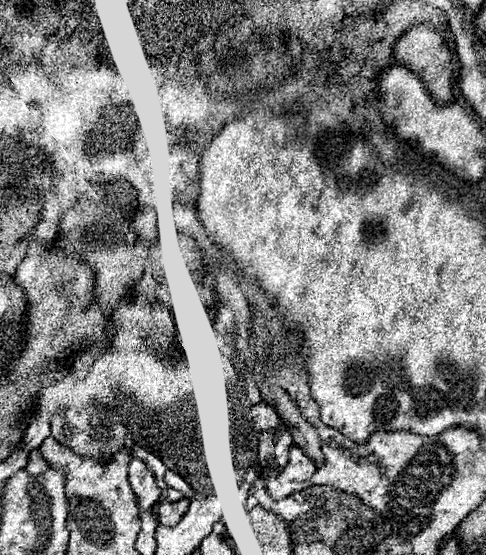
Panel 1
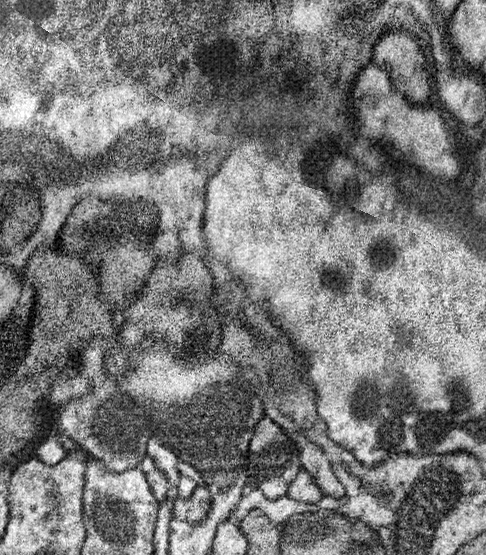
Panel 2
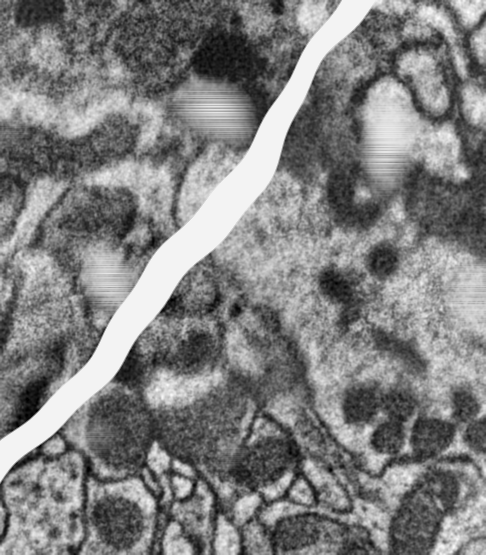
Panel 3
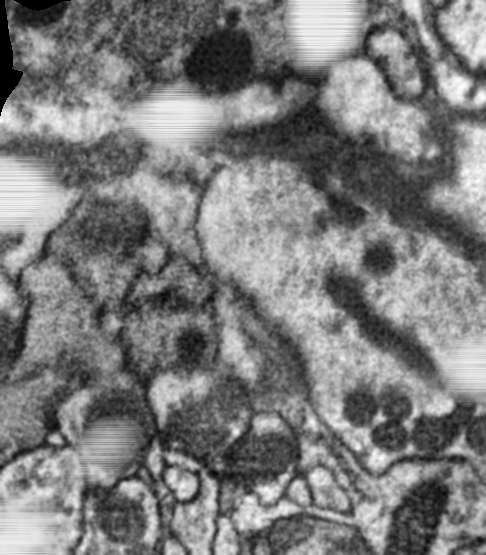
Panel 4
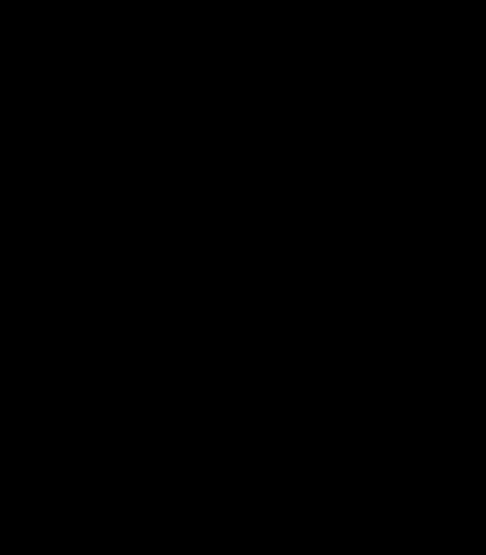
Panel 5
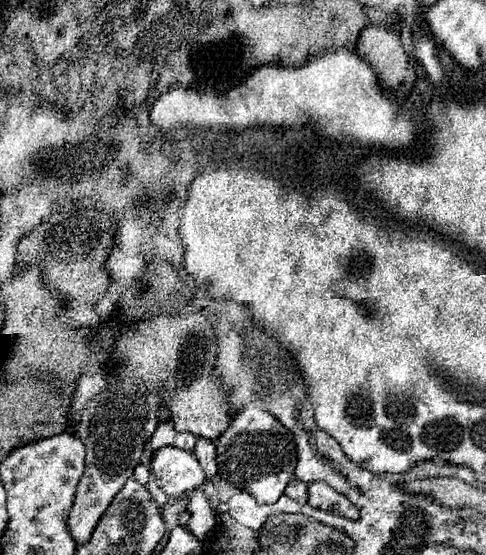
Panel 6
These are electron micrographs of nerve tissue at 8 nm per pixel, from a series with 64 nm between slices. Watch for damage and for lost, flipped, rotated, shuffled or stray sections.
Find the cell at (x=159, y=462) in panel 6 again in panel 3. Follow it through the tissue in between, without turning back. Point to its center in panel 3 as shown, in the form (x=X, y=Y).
(x=183, y=488)

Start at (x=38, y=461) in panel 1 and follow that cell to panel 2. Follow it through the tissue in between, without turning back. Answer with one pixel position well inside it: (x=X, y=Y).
(x=50, y=453)

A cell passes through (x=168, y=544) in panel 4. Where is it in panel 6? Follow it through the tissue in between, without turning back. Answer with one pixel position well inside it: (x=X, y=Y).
(x=182, y=544)

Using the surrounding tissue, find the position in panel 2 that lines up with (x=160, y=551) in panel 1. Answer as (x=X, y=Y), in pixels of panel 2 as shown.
(x=175, y=545)

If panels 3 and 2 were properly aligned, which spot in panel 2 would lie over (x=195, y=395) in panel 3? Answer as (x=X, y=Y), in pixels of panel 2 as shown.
(x=194, y=393)

